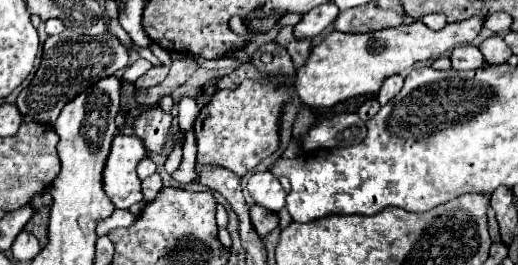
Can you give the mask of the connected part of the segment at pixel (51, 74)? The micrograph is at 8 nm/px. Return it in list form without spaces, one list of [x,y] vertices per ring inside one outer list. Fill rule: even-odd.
[[[64,29],[58,35],[52,35],[44,43],[44,55],[42,63],[32,77],[30,85],[20,91],[16,99],[16,107],[22,113],[22,117],[32,117],[38,123],[52,125],[62,111],[62,105],[66,101],[72,101],[74,95],[82,93],[82,87],[94,85],[94,81],[114,75],[128,67],[128,49],[118,41],[118,37],[106,33],[106,35],[78,35],[72,29]]]

